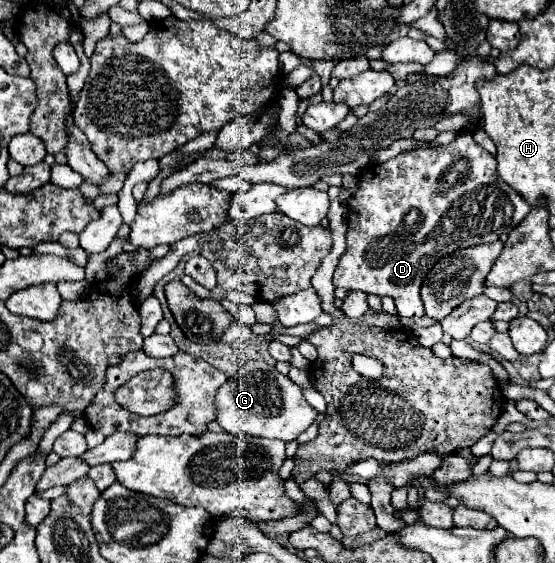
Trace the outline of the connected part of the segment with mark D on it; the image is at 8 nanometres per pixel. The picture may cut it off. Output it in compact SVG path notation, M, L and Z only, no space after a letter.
M460 132L448 146L434 150L410 150L384 162L370 164L360 174L358 190L348 198L346 252L334 270L334 286L360 290L376 296L390 296L402 316L424 316L420 286L430 268L446 254L460 248L496 242L500 234L514 230L530 212L530 204L498 178L496 158L478 146L472 132Z

